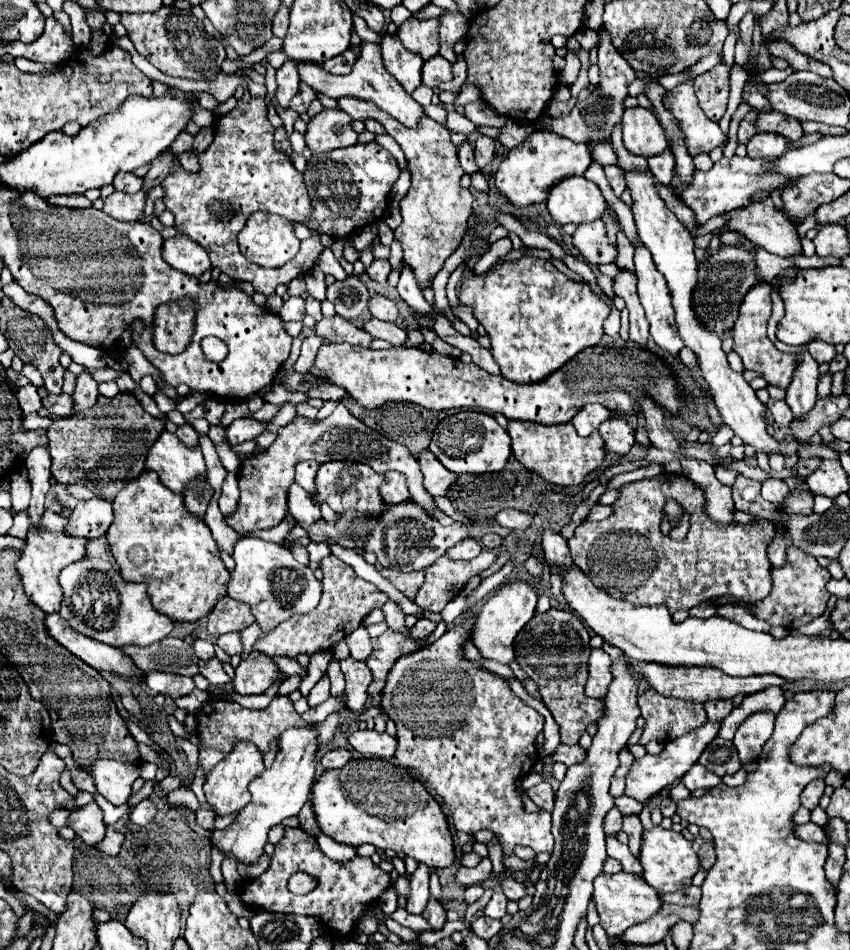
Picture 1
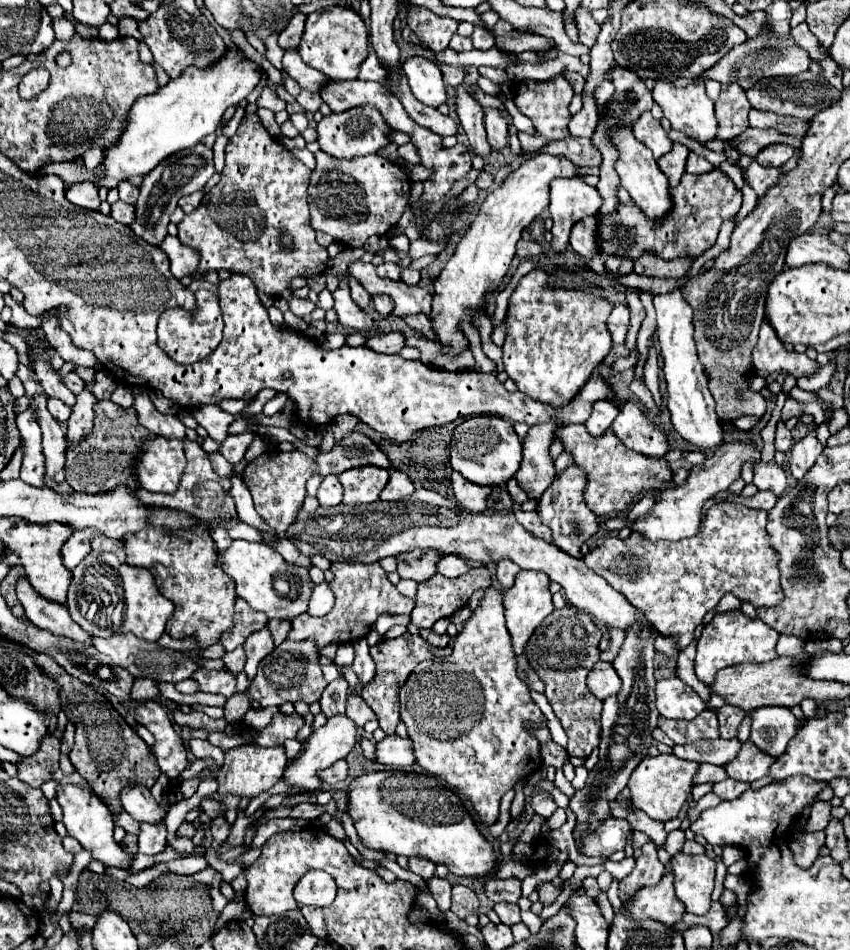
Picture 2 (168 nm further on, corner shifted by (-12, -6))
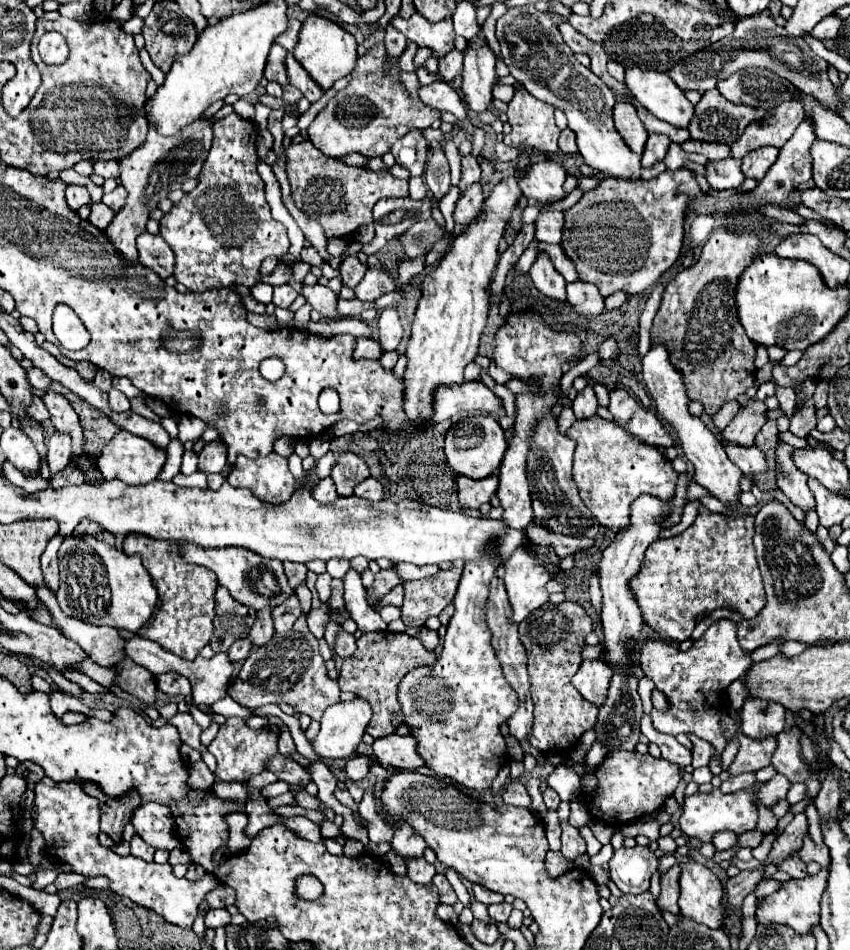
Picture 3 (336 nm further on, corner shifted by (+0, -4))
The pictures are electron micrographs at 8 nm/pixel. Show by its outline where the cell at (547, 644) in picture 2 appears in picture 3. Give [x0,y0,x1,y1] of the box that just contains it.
[519,602,597,754]

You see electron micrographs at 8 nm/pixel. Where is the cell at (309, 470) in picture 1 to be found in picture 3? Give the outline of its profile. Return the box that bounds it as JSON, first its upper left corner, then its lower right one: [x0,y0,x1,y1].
[311,478,337,504]

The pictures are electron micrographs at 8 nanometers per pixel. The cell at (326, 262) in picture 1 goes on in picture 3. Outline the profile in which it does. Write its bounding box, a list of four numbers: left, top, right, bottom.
[303,284,339,320]

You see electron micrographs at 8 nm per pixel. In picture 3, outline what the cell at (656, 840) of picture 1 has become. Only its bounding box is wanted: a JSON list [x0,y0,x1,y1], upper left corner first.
[679,860,725,928]

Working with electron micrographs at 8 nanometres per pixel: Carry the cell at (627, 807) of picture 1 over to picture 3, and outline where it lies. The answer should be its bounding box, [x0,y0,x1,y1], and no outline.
[609,846,657,894]

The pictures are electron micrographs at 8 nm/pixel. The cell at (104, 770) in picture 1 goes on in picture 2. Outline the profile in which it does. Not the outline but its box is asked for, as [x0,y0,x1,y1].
[121,786,173,824]

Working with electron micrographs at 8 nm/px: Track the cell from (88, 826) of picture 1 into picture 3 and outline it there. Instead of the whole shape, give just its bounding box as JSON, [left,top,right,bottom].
[35,778,219,928]

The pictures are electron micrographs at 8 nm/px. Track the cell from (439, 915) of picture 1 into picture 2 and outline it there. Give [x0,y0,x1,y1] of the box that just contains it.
[425,876,451,912]

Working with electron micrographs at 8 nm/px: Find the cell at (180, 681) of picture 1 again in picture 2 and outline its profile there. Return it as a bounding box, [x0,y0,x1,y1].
[129,680,159,700]

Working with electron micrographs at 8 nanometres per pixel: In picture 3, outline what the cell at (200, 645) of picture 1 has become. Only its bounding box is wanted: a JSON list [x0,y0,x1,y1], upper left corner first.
[227,638,251,662]

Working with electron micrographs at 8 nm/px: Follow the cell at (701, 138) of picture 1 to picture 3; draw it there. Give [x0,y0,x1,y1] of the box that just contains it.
[625,68,695,128]

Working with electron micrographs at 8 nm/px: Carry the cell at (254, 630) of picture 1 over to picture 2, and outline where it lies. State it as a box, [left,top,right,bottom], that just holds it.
[267,620,291,646]

